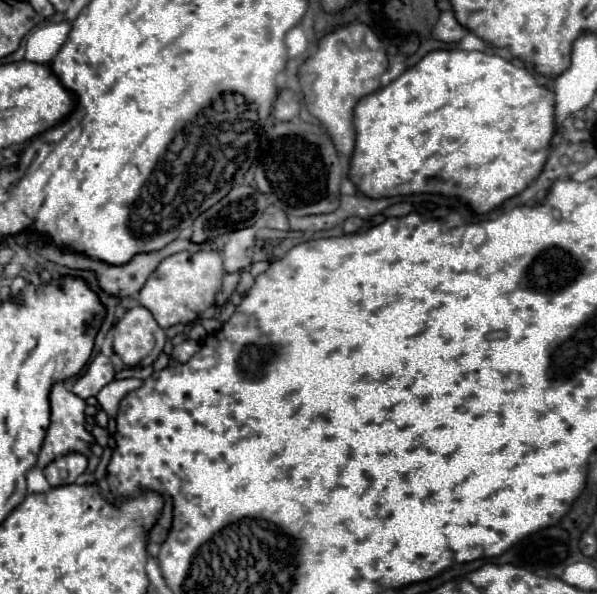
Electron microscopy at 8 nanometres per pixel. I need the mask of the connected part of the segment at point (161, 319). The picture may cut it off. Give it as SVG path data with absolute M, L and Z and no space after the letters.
M213 250L199 252L177 252L159 262L159 266L149 276L147 284L139 292L139 302L151 310L153 318L161 328L171 328L175 324L193 322L203 310L215 304L215 296L223 282L223 256Z

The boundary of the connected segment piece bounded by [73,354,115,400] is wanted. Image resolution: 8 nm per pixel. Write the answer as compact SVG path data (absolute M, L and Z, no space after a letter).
M97 354L95 360L87 366L87 372L83 376L77 378L77 382L73 384L73 392L87 400L89 396L97 396L97 392L115 380L115 370L111 364L111 358L107 358L105 354Z

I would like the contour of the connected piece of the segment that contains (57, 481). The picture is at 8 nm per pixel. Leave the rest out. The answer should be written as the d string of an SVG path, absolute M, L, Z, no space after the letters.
M71 452L67 456L61 456L53 460L47 468L43 468L43 474L51 486L63 486L73 484L77 476L81 476L87 468L87 456Z

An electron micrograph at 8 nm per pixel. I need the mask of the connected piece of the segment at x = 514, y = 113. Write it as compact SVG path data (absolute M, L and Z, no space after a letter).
M433 50L429 54L425 54L415 66L411 66L409 70L405 70L397 80L393 80L389 86L361 98L361 102L357 102L355 106L355 116L353 116L353 124L355 124L355 152L351 156L351 180L357 184L359 192L363 192L365 196L403 196L403 194L419 194L419 192L433 192L433 194L453 194L457 198L461 198L463 202L471 204L471 208L477 214L485 214L493 208L497 208L499 204L503 204L507 198L523 192L543 170L547 156L551 152L551 140L557 132L557 124L555 124L555 94L553 90L549 90L547 86L537 84L537 78L533 76L533 72L529 72L523 66L513 64L511 60L505 60L499 54L487 54L487 52L467 52L467 50Z

